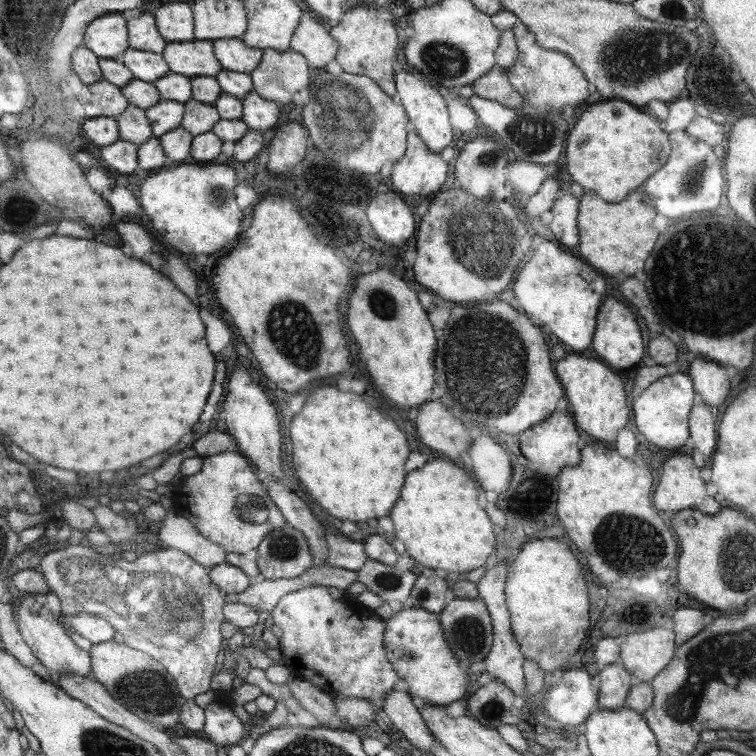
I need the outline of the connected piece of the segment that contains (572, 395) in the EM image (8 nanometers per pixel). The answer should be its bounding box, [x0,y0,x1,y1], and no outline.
[556,353,630,443]

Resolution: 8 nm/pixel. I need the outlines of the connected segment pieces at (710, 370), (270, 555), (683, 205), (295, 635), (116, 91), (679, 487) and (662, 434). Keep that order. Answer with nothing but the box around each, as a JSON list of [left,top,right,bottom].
[[688,356,730,408],[257,524,312,580],[642,130,724,218],[271,586,401,705],[76,78,130,119],[654,455,724,516],[634,371,694,450]]

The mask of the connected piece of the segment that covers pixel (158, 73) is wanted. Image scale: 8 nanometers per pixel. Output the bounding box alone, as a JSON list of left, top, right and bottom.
[119,47,171,83]

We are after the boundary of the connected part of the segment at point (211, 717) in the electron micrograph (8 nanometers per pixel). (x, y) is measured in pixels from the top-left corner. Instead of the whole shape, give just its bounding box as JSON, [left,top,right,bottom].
[203,692,246,746]

